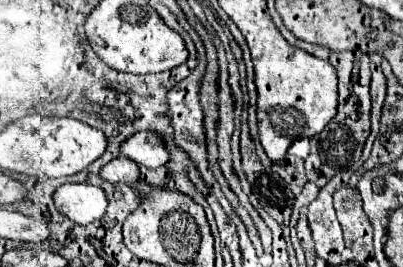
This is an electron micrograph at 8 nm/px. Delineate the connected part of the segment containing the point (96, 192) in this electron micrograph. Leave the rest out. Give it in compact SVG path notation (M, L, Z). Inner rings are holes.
M65 183L53 195L55 207L79 225L89 225L103 217L107 195L101 187L89 183Z

